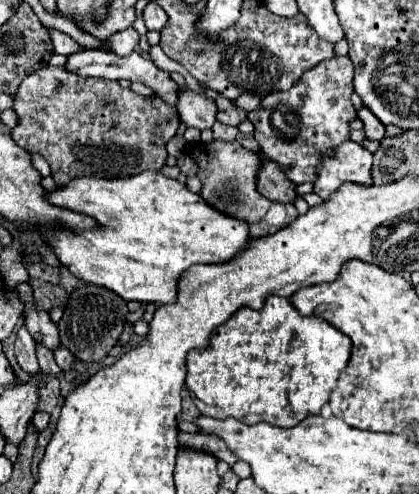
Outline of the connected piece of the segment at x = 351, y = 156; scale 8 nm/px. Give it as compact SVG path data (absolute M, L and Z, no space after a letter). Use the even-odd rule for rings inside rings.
M352 140L340 144L332 158L324 160L314 192L322 200L328 200L344 182L372 182L372 152Z

